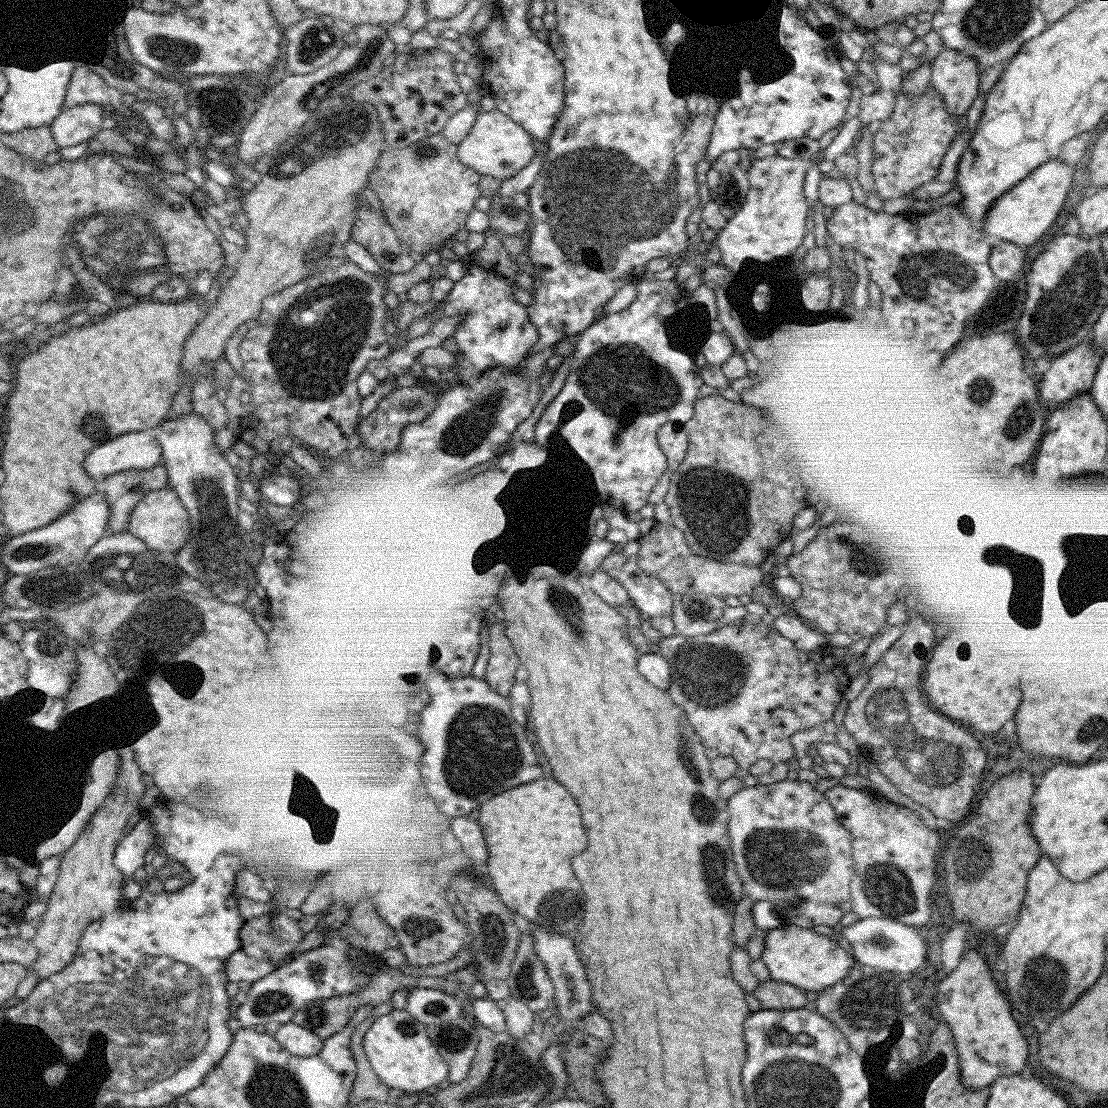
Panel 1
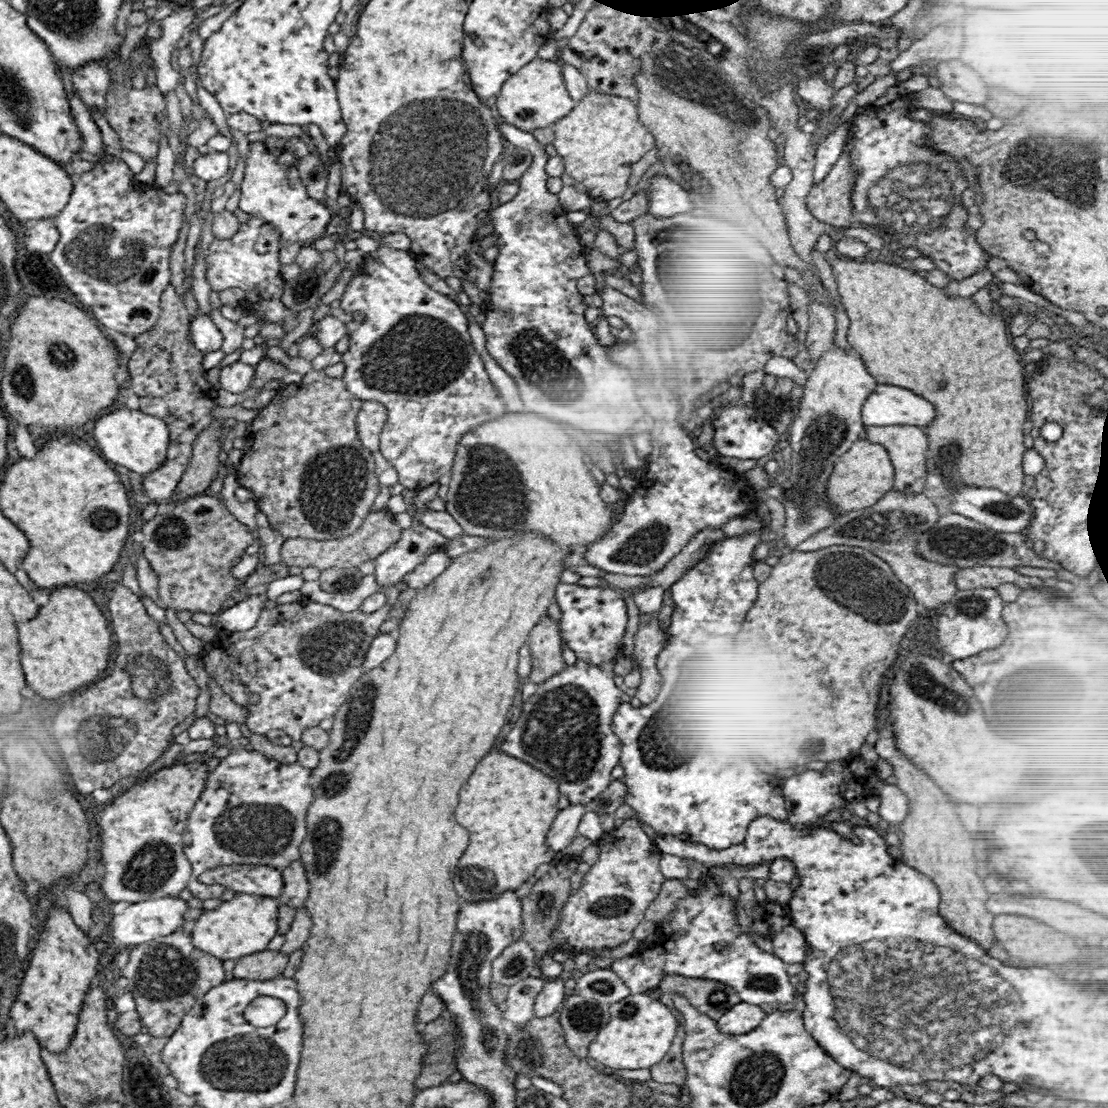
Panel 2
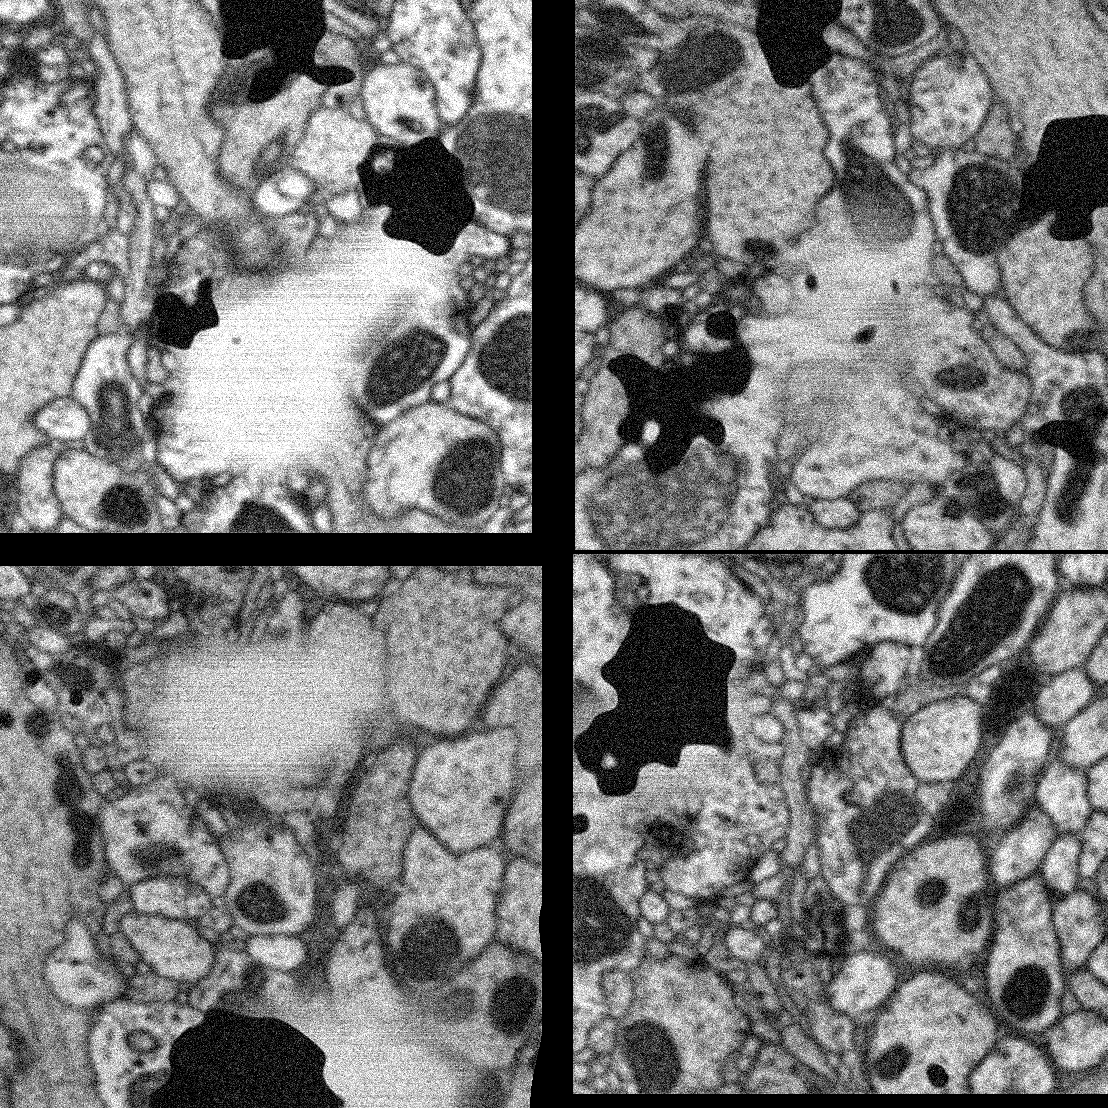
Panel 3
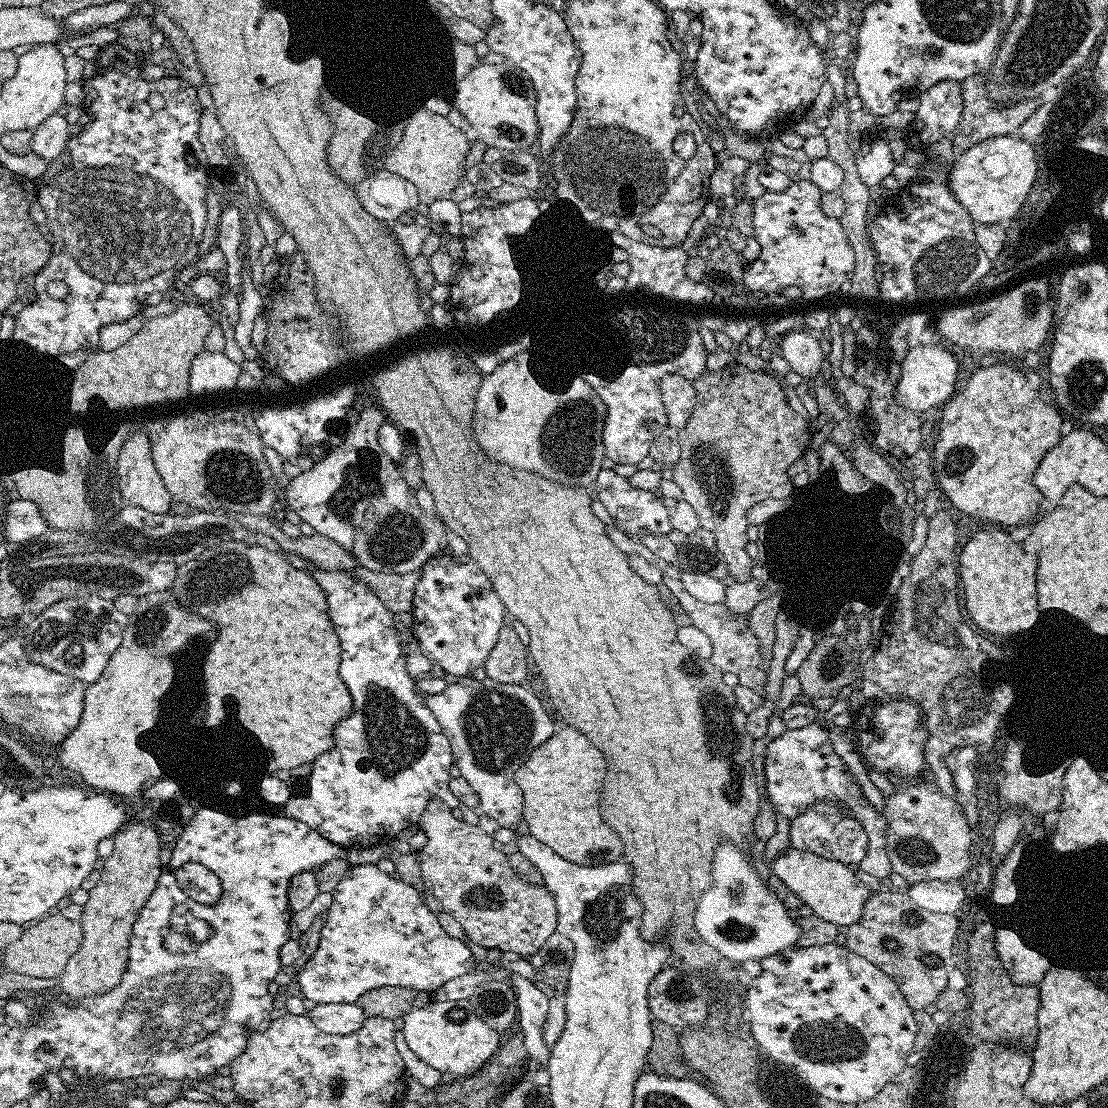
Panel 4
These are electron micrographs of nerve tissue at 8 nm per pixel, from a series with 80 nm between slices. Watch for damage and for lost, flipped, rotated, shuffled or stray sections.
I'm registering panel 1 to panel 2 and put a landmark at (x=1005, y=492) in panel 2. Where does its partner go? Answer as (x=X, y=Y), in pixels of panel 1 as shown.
(x=21, y=538)

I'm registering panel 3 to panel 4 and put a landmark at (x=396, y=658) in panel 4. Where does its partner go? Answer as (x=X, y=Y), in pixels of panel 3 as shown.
(x=886, y=139)

